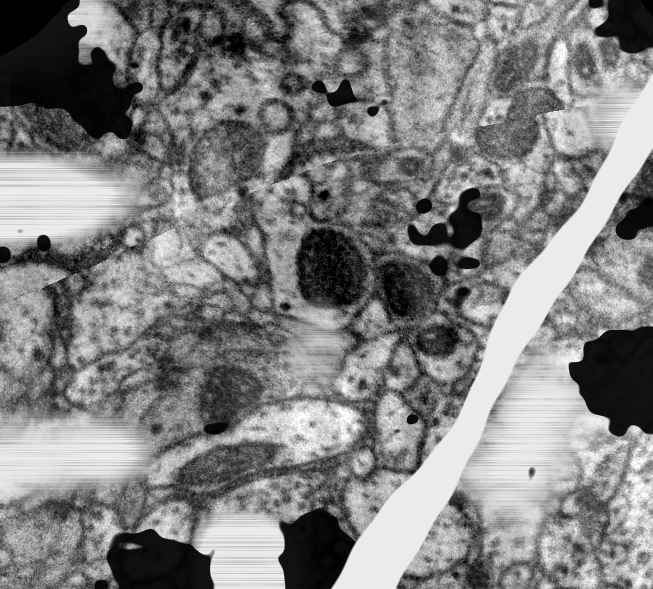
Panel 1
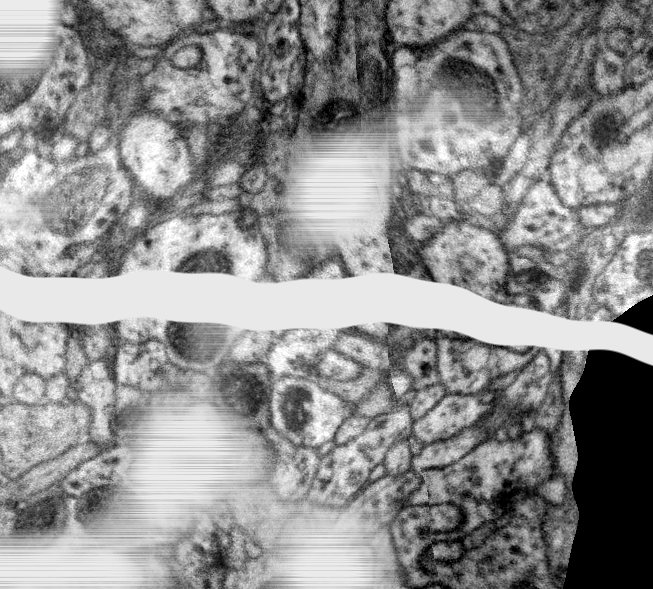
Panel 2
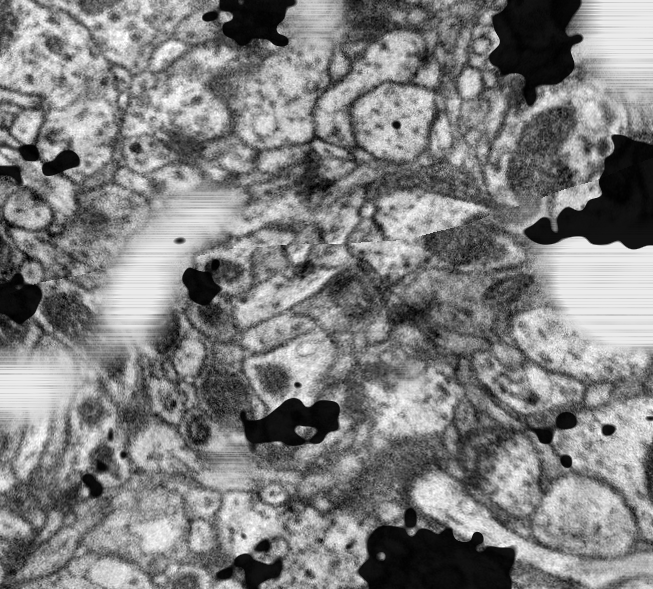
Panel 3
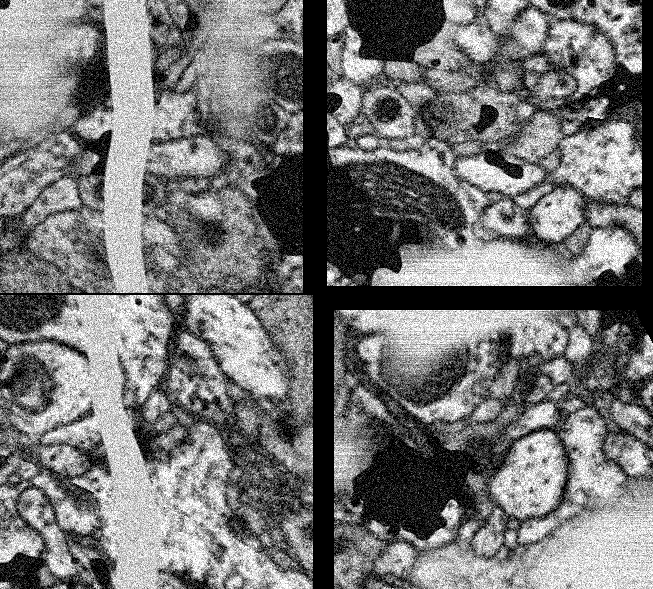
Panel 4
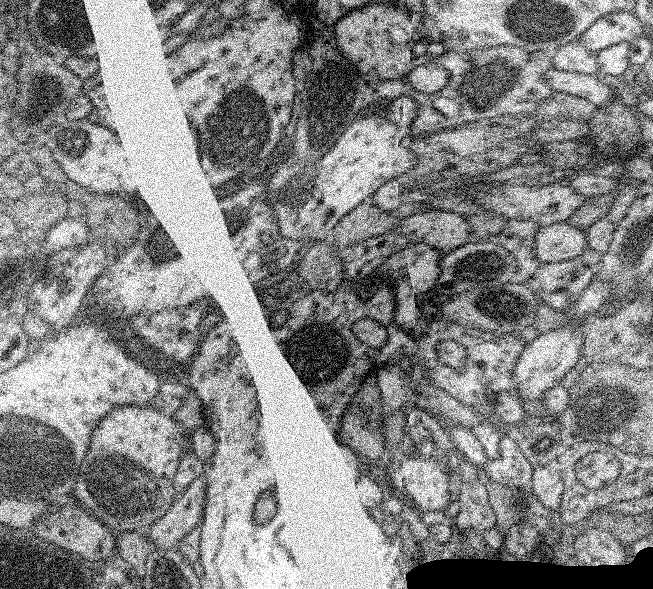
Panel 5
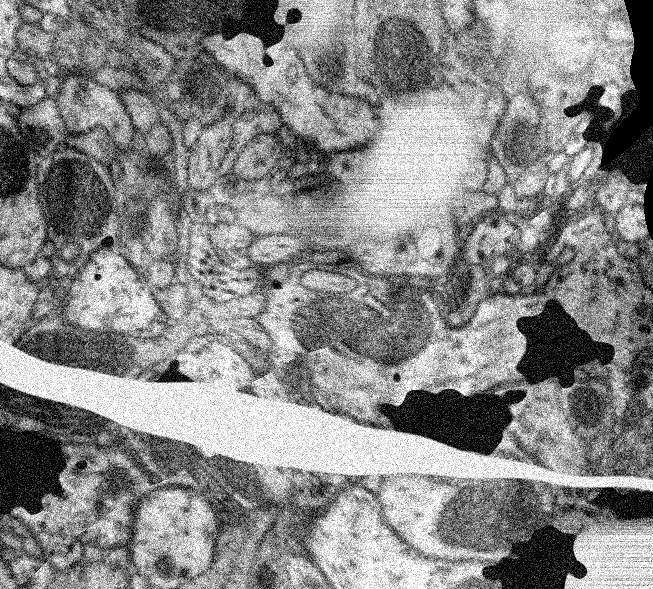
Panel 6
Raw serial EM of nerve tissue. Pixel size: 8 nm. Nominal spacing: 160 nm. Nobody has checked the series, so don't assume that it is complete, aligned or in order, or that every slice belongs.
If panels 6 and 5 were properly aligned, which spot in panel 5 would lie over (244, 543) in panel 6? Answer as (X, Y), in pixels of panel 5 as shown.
(103, 205)

